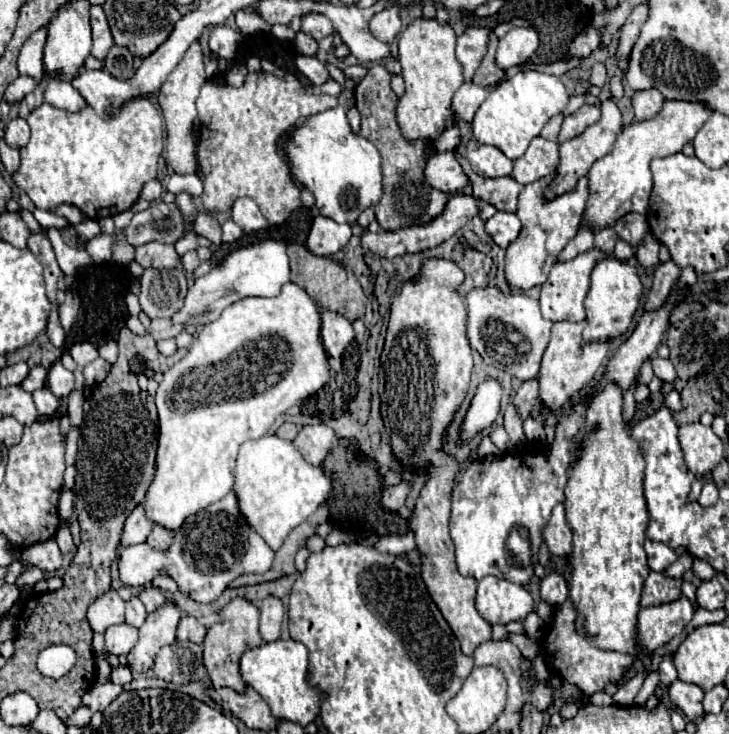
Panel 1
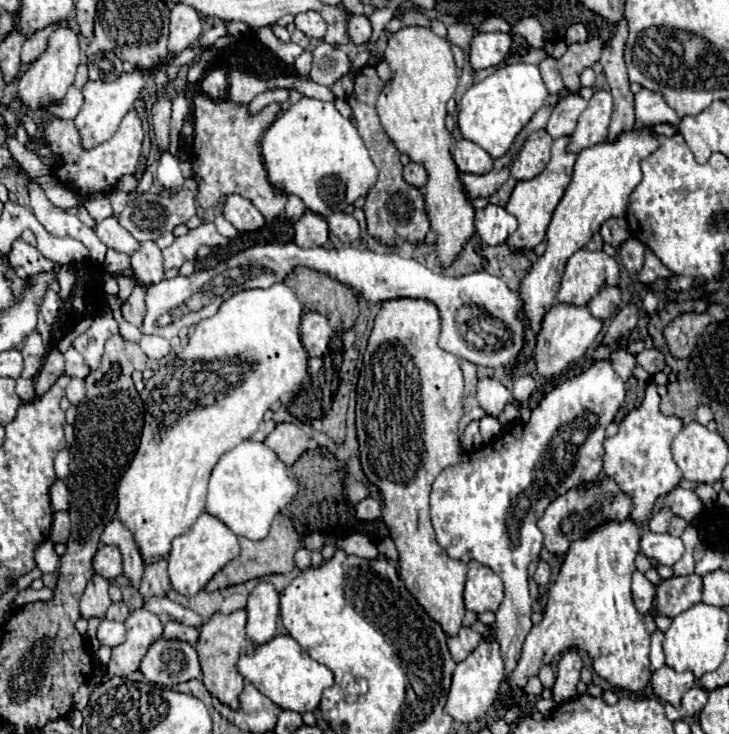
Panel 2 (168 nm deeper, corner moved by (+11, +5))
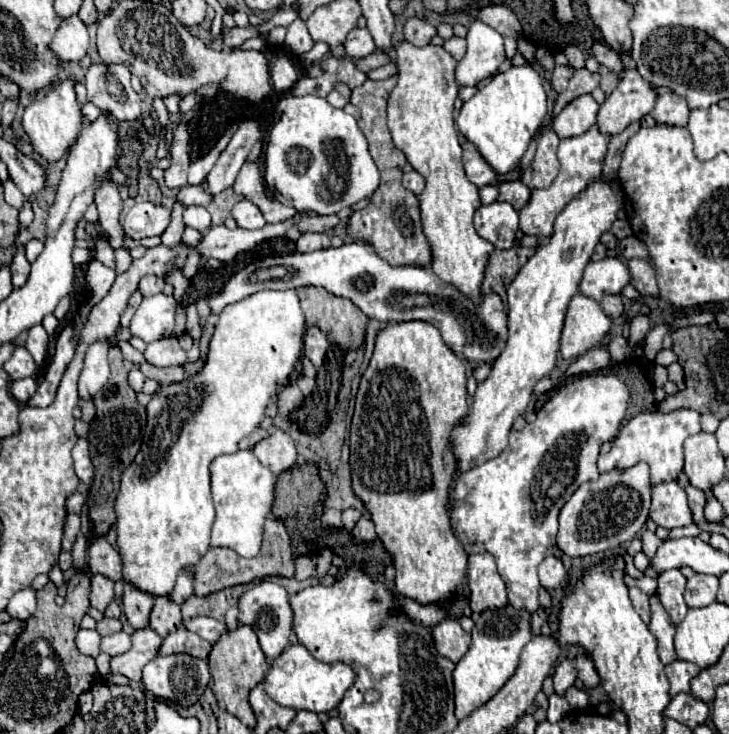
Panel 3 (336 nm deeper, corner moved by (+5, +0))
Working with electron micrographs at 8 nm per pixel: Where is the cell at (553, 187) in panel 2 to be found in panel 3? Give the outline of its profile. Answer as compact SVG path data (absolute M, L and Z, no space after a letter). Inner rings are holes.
M593 125L581 137L569 137L569 139L563 139L559 143L559 149L557 149L557 157L561 161L559 175L555 177L555 181L549 187L545 187L545 189L533 189L529 203L519 211L519 229L525 235L551 237L551 233L553 233L553 221L559 215L559 211L577 193L581 193L593 179L597 179L601 175L601 167L603 167L603 159L605 159L605 153L607 153L607 145L609 145L609 137L601 135L599 129L597 129L597 125Z

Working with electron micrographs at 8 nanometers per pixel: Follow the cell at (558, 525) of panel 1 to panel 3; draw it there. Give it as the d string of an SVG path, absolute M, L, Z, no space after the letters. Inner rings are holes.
M637 463L631 469L615 469L611 473L601 473L597 481L583 483L571 499L563 505L559 513L559 533L557 533L557 547L569 555L569 557L583 557L593 553L605 553L607 549L615 551L629 543L645 525L649 517L649 505L651 505L651 483L649 483L649 471L645 463Z

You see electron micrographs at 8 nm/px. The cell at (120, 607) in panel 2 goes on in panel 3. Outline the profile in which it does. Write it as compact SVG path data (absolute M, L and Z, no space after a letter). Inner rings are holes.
M103 617L99 623L97 623L97 633L99 635L111 635L115 631L121 631L123 629L123 623L119 619L109 619L109 617Z

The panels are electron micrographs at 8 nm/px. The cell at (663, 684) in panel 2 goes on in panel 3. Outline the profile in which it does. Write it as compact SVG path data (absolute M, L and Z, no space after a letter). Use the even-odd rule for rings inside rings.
M673 661L669 665L665 665L665 673L667 679L671 683L669 695L675 697L679 693L689 693L691 691L691 679L699 675L699 667L695 667L695 663L687 663L687 661Z

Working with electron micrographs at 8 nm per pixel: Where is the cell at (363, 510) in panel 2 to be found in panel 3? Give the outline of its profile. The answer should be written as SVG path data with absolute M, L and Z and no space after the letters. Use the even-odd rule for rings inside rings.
M363 515L363 517L357 521L357 525L355 525L355 529L353 529L353 537L355 537L357 541L367 541L367 543L375 539L375 523L371 521L369 515Z

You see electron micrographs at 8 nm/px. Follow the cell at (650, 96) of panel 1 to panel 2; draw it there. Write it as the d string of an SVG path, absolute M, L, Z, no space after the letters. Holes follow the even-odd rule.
M645 88L639 94L635 94L635 114L637 114L637 122L645 126L659 124L659 122L677 126L681 120L677 112L665 102L663 94Z

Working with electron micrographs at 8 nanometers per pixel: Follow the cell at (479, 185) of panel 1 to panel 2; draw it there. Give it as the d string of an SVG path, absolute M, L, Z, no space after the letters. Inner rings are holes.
M509 178L509 180L507 180L495 194L489 196L489 202L491 202L491 204L497 204L497 206L507 206L507 200L509 200L509 196L511 196L515 184L517 184L517 180Z

